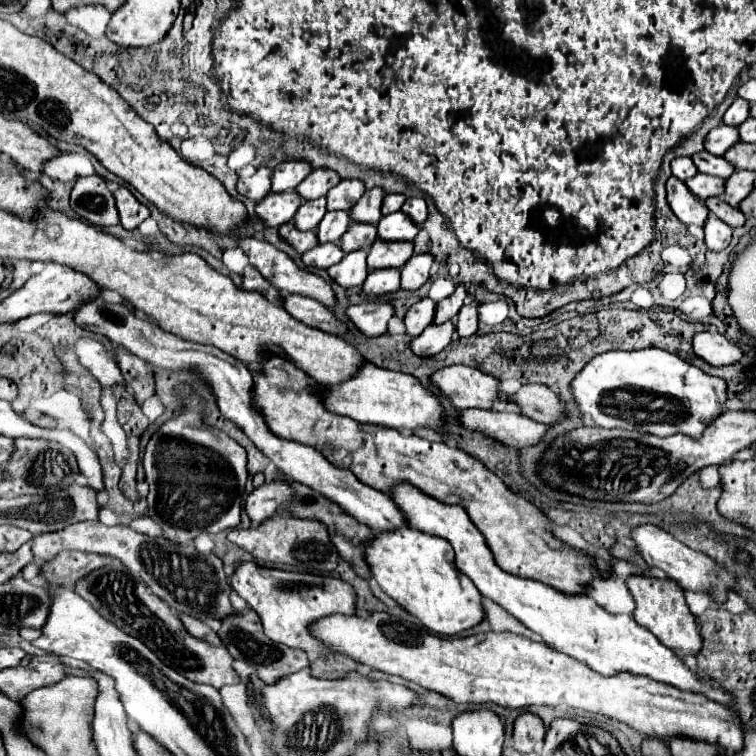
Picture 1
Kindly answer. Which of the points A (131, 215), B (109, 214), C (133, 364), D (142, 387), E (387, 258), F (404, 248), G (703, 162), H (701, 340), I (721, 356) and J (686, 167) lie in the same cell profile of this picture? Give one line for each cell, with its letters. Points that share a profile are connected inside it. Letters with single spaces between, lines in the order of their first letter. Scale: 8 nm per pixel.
A
B
C D
E F
G
H I
J

